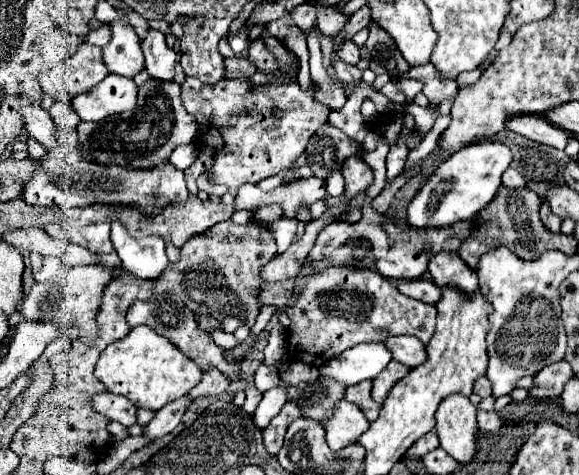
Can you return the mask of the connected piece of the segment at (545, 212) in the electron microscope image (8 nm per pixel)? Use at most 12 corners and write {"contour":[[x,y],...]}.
{"contour":[[541,205],[541,221],[547,229],[559,231],[561,217],[551,213],[549,205]]}

